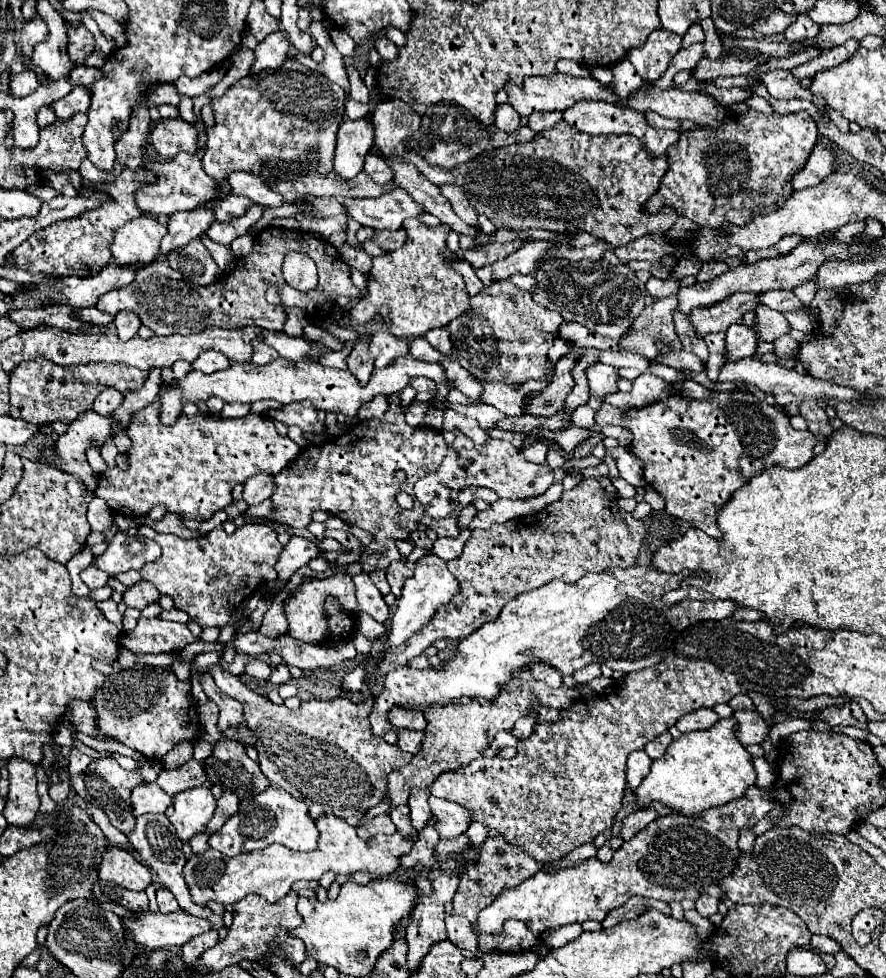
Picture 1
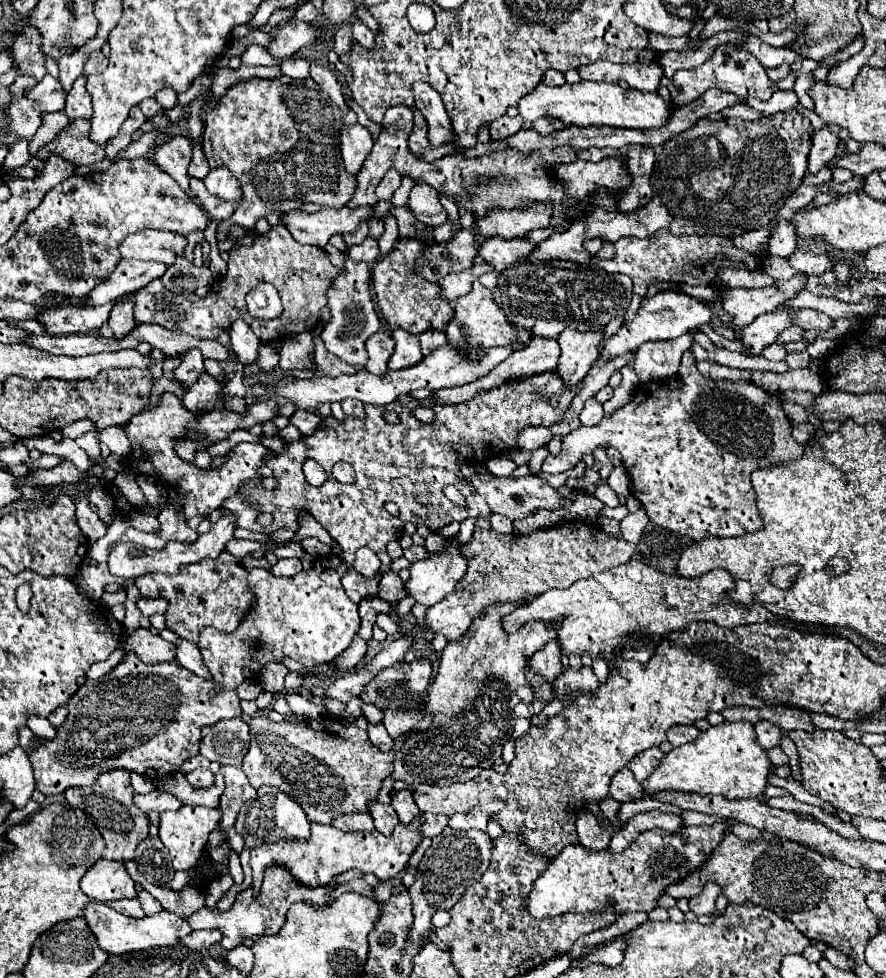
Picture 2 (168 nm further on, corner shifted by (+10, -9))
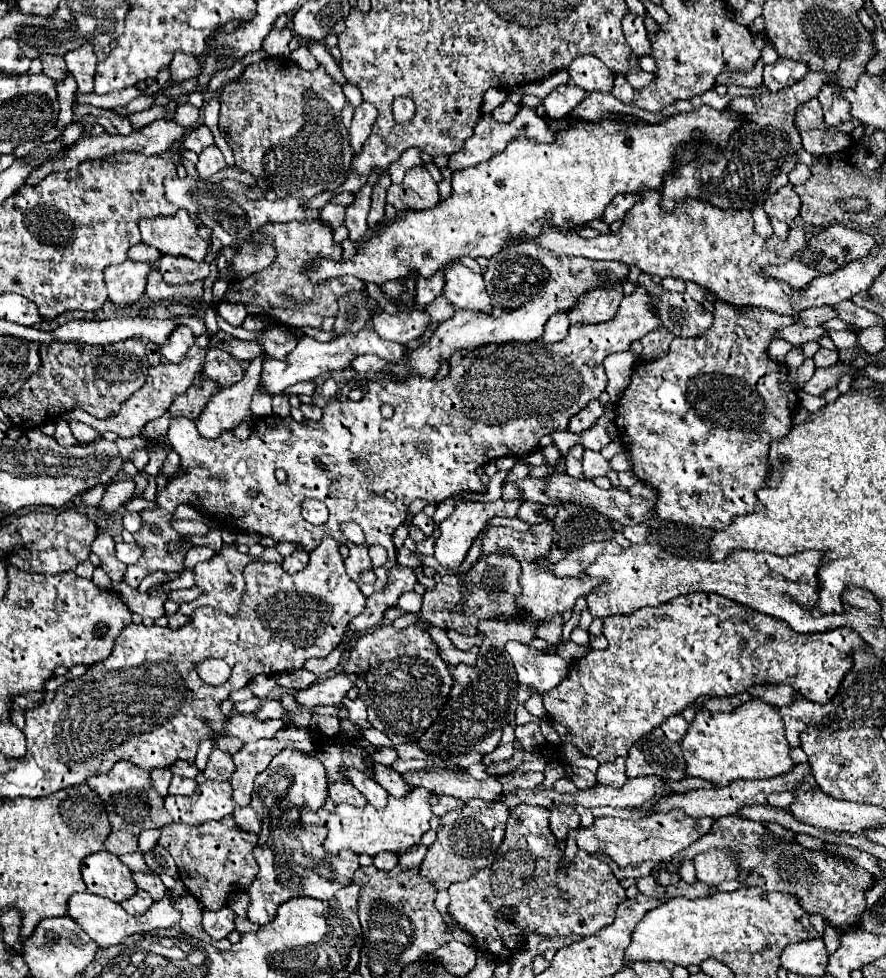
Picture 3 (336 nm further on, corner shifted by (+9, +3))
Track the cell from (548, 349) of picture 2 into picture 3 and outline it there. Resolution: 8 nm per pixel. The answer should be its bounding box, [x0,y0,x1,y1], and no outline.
[541,312,569,342]

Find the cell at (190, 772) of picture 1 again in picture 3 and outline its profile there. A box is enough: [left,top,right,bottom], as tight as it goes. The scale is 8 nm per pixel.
[203,748,235,780]

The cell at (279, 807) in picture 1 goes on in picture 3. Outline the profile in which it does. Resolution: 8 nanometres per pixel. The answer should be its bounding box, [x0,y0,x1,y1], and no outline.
[251,748,327,818]

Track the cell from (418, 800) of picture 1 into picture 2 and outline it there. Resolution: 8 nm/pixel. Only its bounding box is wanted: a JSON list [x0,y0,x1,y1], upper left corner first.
[392,788,420,826]

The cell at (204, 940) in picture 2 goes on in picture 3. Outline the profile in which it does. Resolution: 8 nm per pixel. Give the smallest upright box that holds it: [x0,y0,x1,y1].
[203,906,235,940]

